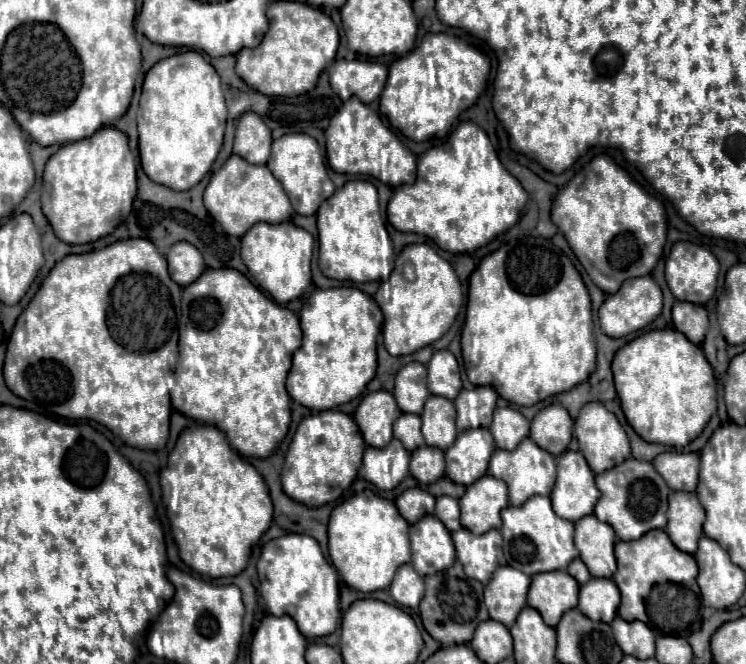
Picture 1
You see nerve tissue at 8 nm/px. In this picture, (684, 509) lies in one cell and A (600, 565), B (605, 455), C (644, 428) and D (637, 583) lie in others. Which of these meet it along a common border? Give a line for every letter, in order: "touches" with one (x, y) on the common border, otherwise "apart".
A: apart
B: apart
C: apart
D: touches (675, 545)

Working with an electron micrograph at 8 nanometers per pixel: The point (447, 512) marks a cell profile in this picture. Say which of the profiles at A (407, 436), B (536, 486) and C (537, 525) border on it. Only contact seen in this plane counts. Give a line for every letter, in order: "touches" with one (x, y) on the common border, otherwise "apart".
A: apart
B: apart
C: apart

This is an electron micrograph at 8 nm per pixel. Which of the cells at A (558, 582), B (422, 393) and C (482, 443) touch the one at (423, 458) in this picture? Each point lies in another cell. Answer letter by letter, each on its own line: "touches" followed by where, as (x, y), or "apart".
A: apart
B: apart
C: touches (445, 463)

